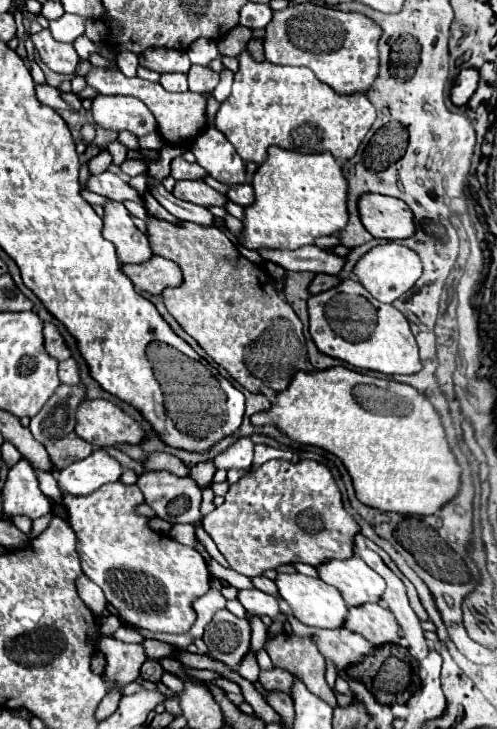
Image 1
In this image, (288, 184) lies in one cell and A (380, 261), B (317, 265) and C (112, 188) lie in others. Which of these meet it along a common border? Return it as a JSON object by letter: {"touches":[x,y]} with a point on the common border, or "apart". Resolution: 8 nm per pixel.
{"A":"apart","B":{"touches":[286,249]},"C":"apart"}

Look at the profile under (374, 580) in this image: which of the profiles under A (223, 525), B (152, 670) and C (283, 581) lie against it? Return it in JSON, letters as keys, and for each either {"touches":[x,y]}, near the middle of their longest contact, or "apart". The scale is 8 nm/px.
{"A":{"touches":[335,559]},"B":"apart","C":{"touches":[336,588]}}

